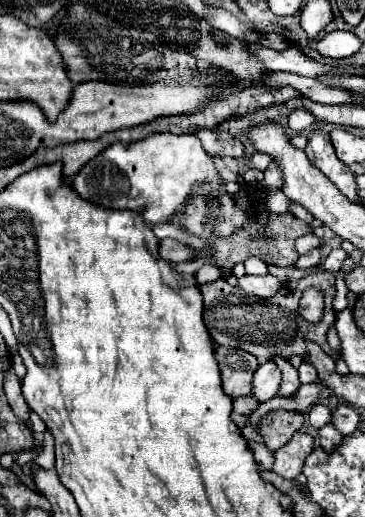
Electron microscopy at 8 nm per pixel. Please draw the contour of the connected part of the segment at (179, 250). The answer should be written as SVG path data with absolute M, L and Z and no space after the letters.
M163 239L159 243L159 257L163 257L165 261L193 261L195 253L191 253L191 249L175 239Z

